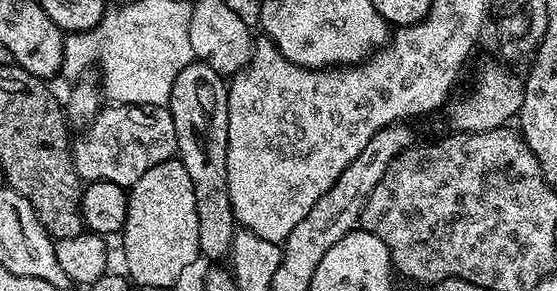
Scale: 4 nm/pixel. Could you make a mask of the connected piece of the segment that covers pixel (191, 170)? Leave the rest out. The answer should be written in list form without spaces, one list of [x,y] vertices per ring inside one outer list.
[[[194,59],[193,63],[183,66],[183,70],[179,70],[179,74],[175,78],[175,86],[171,86],[171,98],[168,105],[171,118],[175,122],[175,138],[177,139],[177,156],[181,164],[187,170],[187,174],[191,178],[191,186],[195,190],[195,198],[197,199],[197,217],[199,218],[199,246],[201,247],[200,255],[205,256],[209,260],[221,260],[230,255],[233,246],[233,233],[235,231],[235,221],[233,218],[233,207],[229,201],[229,191],[227,190],[227,114],[229,113],[229,85],[226,77],[222,73],[217,72],[209,64],[205,64],[202,60]]]

